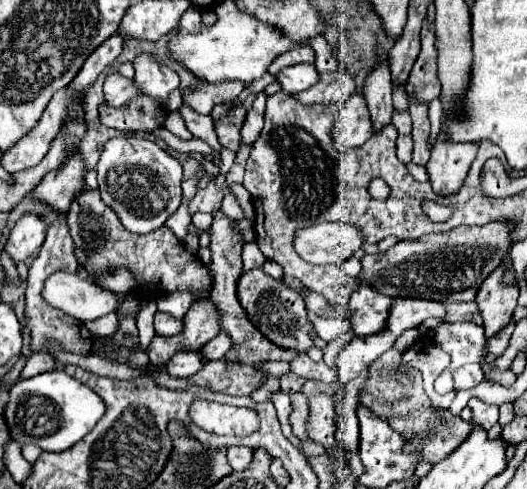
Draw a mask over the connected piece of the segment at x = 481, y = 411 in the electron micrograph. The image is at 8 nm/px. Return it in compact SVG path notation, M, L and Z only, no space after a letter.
M471 397L469 399L469 407L473 409L471 423L475 423L475 425L491 429L499 419L499 407L497 405L489 405L489 403L481 401L479 397Z

